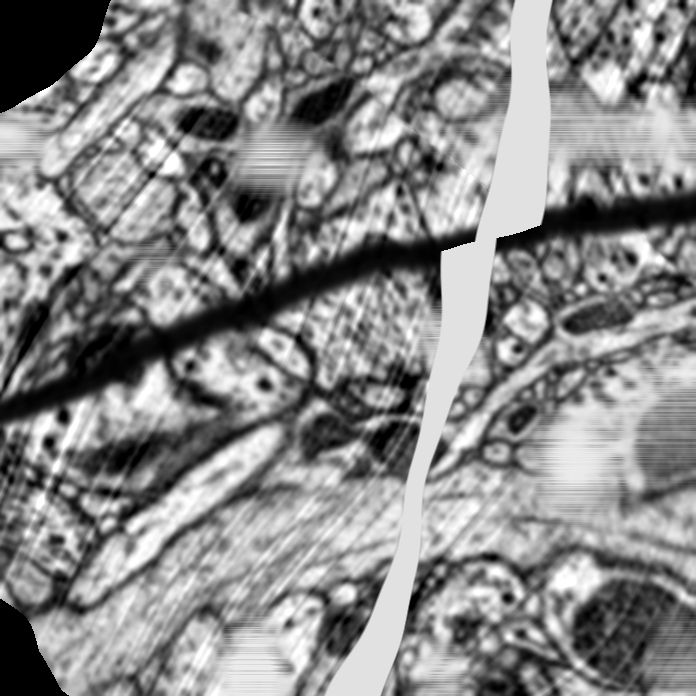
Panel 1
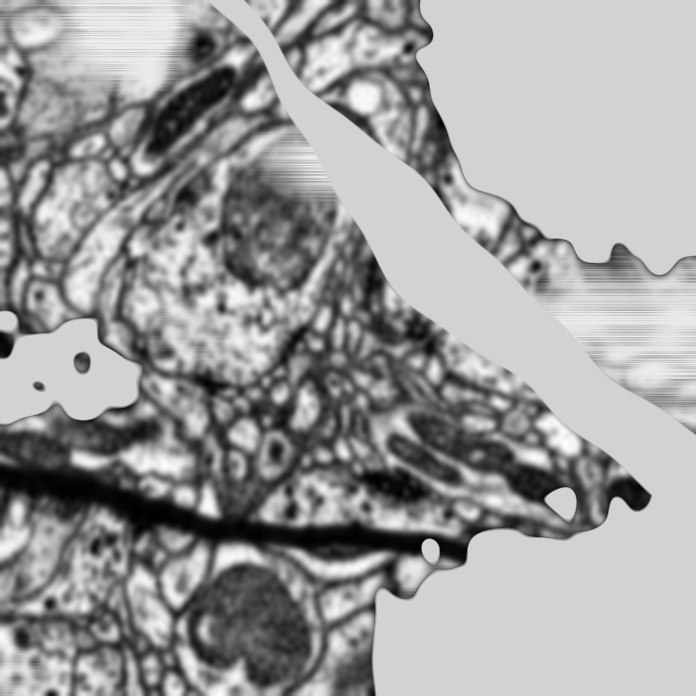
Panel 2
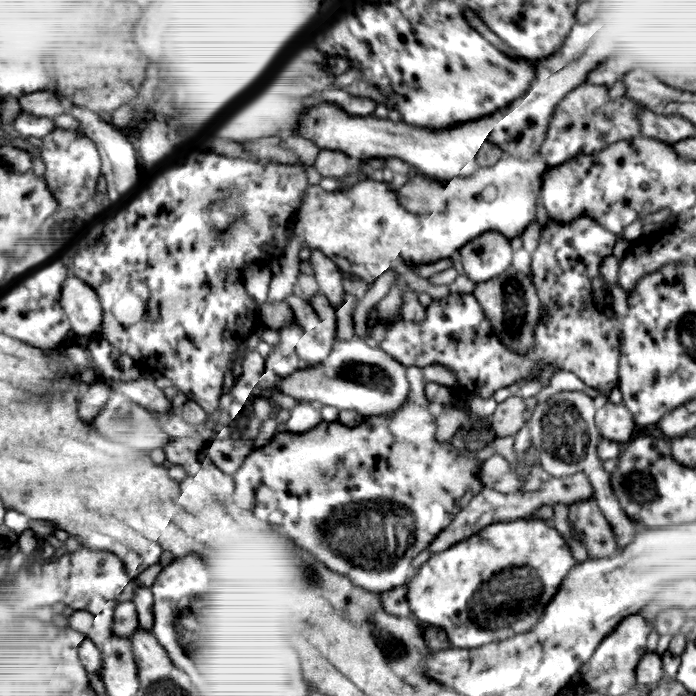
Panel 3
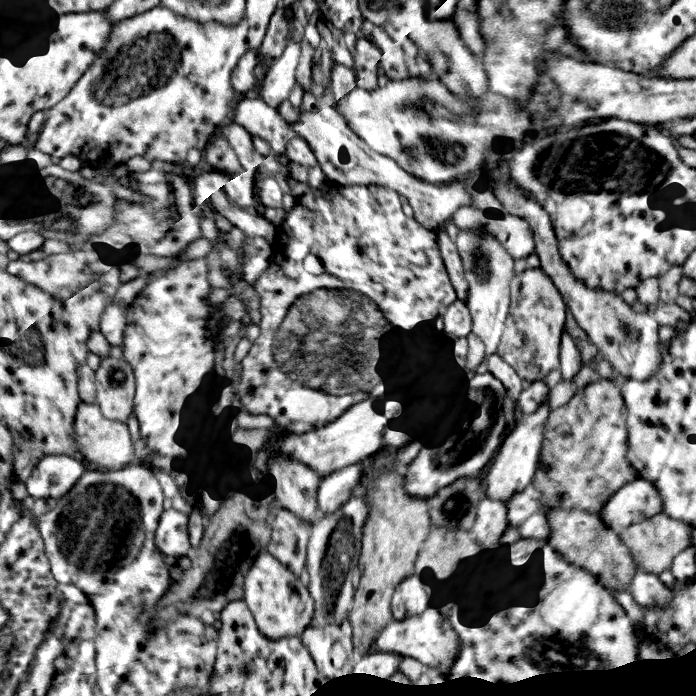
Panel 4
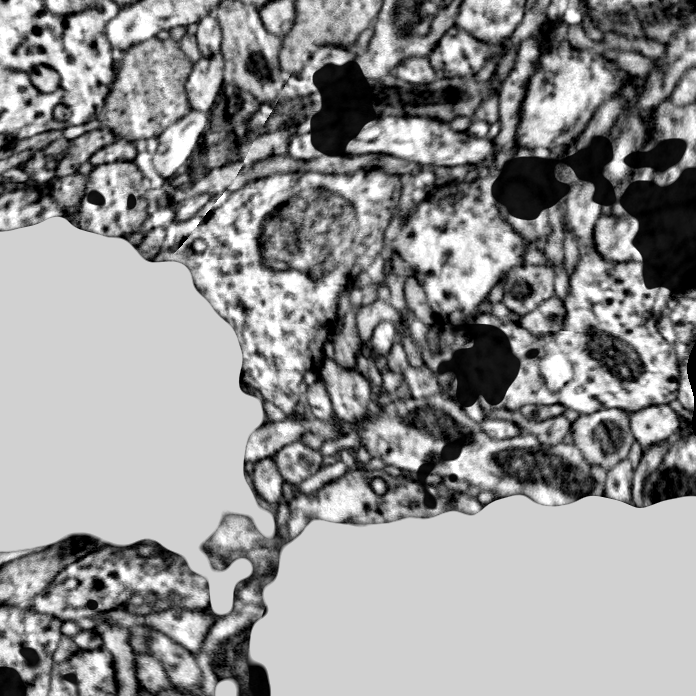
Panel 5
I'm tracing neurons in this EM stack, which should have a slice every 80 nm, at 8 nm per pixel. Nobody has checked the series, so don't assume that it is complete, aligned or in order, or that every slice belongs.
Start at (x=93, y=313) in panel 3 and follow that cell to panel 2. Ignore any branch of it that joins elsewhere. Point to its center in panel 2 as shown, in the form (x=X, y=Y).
(x=46, y=301)

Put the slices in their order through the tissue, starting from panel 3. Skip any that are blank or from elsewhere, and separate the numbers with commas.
3, 1, 5, 2, 4

